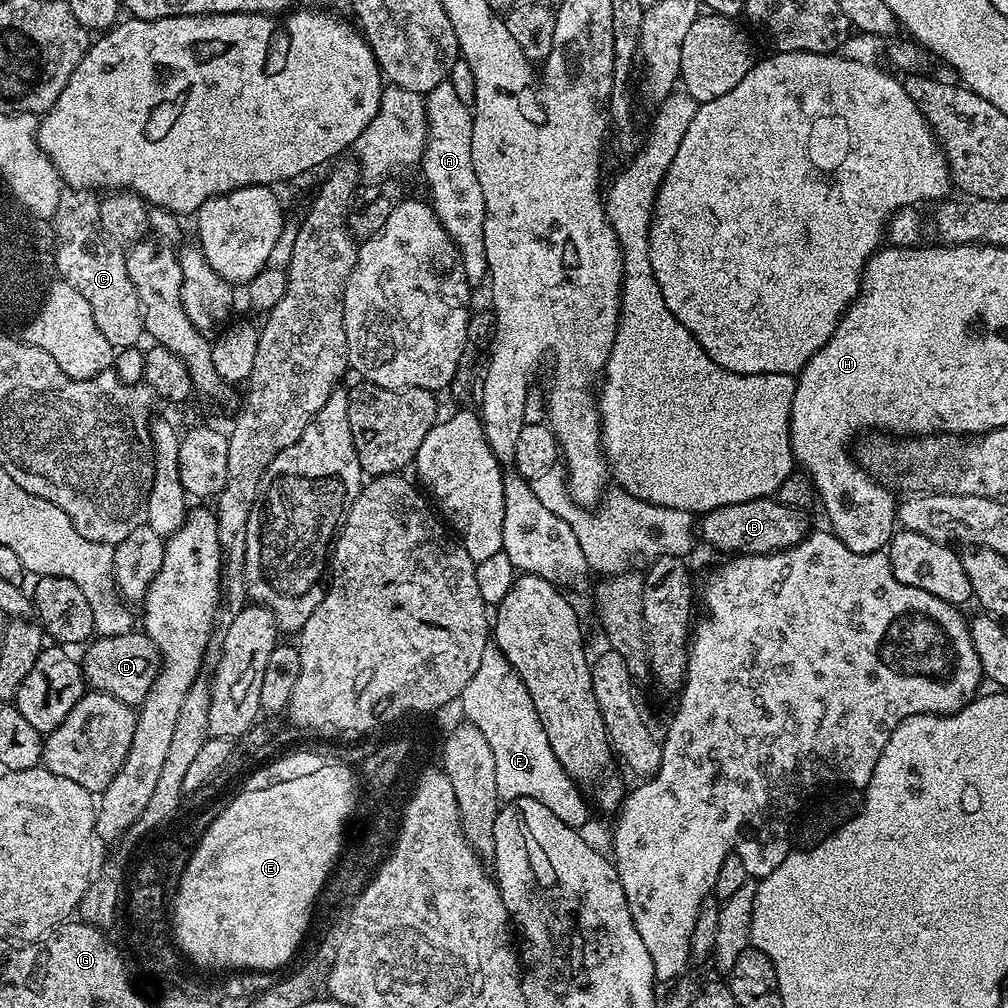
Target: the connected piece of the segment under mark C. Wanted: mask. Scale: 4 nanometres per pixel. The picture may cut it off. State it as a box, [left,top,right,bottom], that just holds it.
[55,190,145,350]

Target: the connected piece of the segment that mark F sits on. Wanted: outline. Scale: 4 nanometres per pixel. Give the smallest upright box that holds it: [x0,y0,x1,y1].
[458,646,589,829]

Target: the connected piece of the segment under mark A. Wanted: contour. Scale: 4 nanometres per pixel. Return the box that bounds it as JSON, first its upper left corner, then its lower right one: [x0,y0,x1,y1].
[422,82,488,288]

